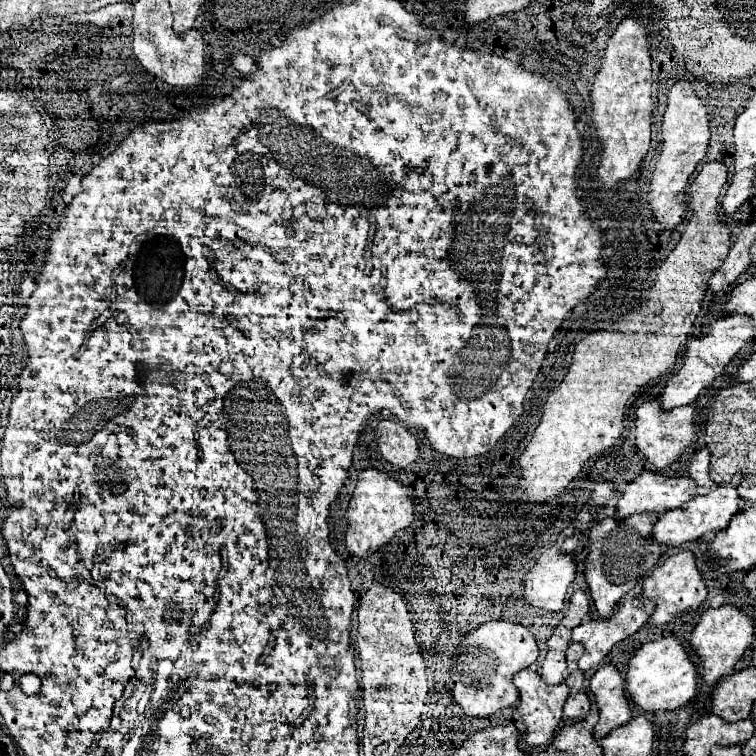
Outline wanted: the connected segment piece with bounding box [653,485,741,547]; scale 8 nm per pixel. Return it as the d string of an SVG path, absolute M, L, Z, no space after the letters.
M717 485L707 495L697 495L683 507L671 509L671 511L659 515L659 519L653 527L653 539L657 539L659 543L665 543L669 547L679 547L687 541L695 541L695 539L703 537L709 531L721 531L729 525L731 517L739 511L739 505L741 505L741 497L739 497L735 485Z

